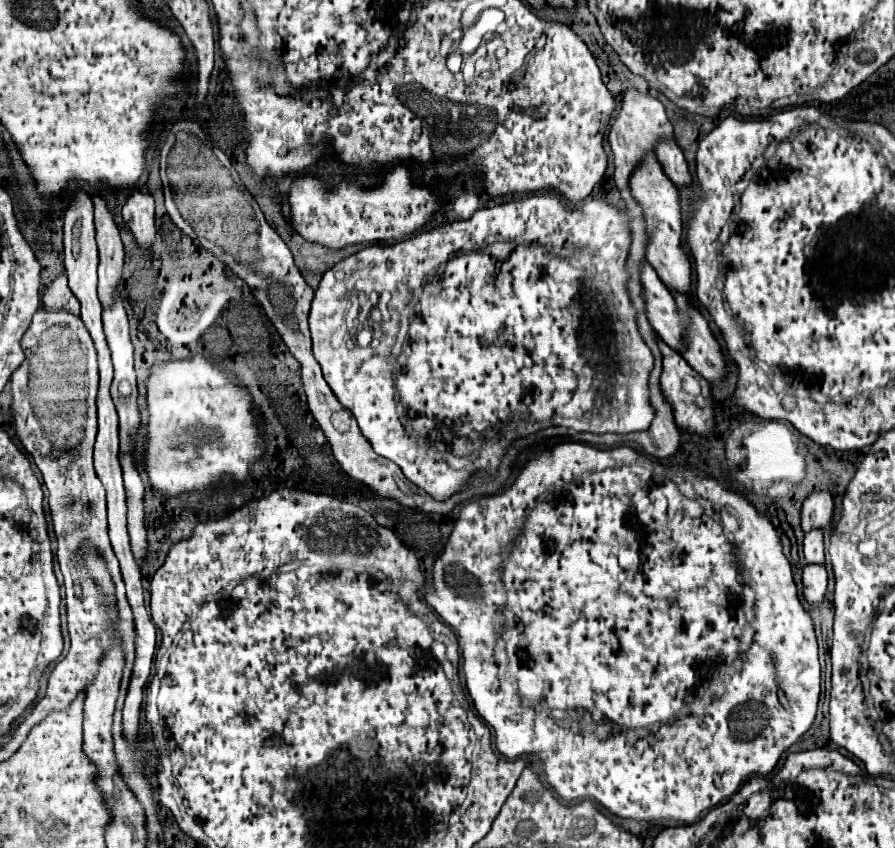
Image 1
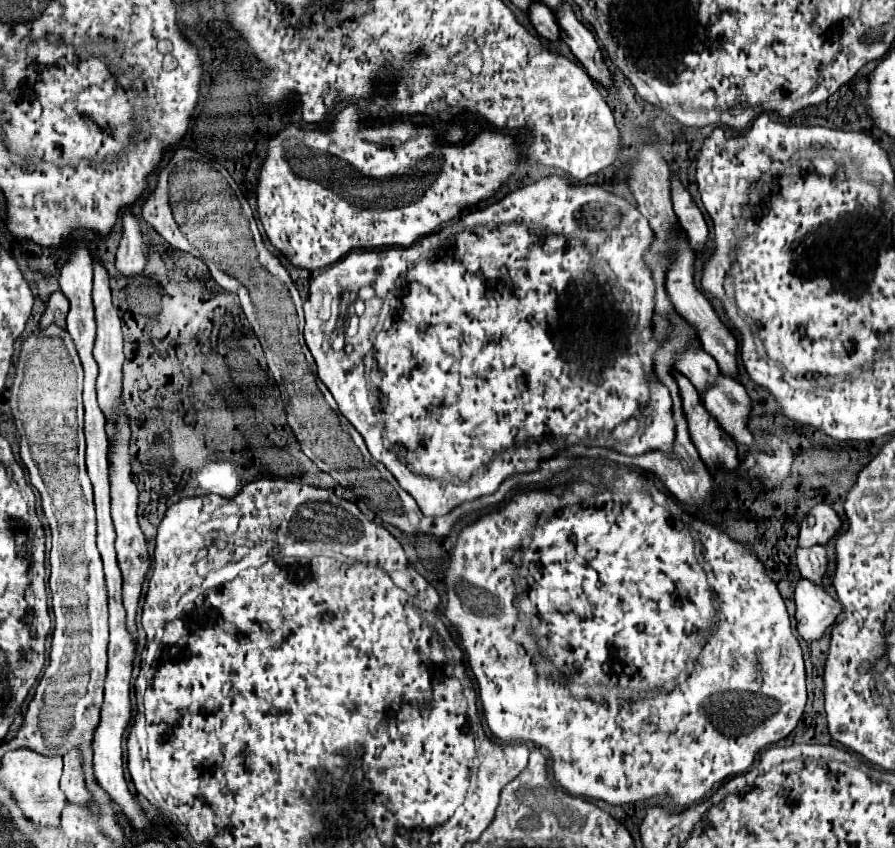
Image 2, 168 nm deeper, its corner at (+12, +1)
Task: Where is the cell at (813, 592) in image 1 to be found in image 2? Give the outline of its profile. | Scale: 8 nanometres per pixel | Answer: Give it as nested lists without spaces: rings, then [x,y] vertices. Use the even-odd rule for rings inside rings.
[[[798,581],[794,601],[798,633],[808,643],[818,641],[842,613],[842,605],[812,581]]]

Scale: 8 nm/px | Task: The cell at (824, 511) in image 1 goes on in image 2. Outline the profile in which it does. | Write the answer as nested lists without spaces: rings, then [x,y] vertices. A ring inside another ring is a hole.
[[[820,503],[812,507],[812,511],[804,517],[800,527],[800,547],[812,547],[812,545],[828,545],[828,541],[842,529],[842,519],[836,515],[836,511]]]

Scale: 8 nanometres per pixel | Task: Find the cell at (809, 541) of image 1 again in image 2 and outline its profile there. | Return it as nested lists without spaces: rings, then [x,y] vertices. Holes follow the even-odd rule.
[[[820,545],[810,547],[810,549],[798,549],[796,559],[798,559],[798,569],[800,569],[802,577],[812,581],[814,585],[822,585],[822,579],[826,575],[826,567],[828,567],[826,549]]]

